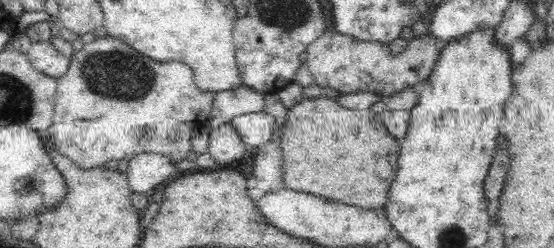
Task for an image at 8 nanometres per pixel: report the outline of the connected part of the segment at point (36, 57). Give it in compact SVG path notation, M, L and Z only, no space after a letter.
M39 41L31 44L27 58L38 72L48 76L61 77L66 74L71 59L64 56L50 41Z

